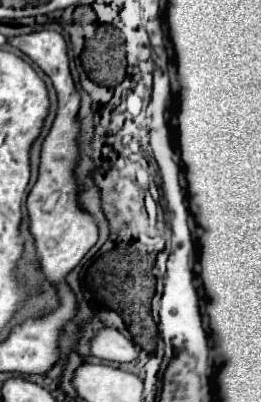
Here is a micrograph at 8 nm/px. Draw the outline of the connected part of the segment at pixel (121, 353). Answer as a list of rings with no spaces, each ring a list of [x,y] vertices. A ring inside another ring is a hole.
[[[103,328],[91,342],[93,356],[109,362],[133,362],[139,358],[139,348],[115,328]]]

